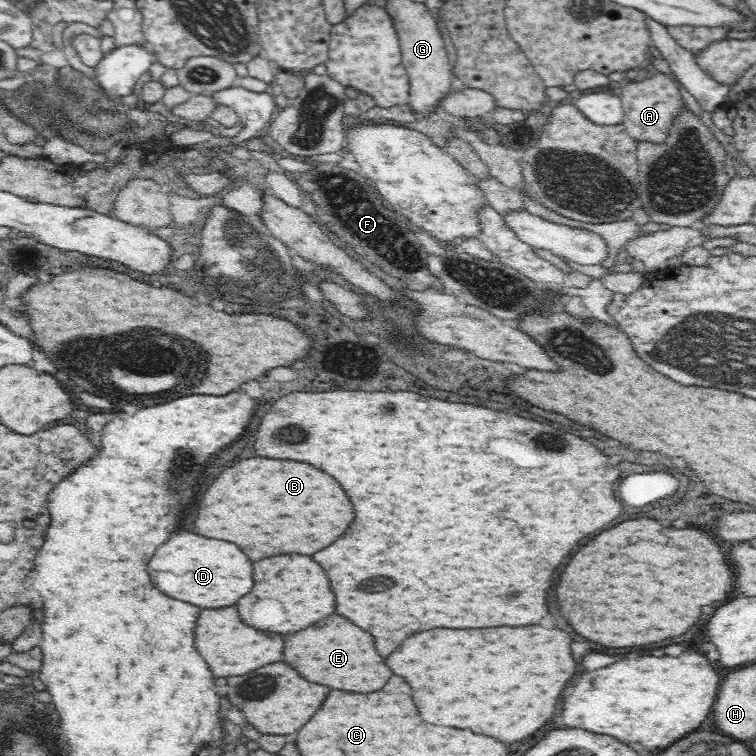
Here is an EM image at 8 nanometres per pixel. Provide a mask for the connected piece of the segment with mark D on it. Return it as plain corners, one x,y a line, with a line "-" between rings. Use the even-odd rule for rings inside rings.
192,532
170,534
160,546
156,546
146,564
146,572
154,588
170,598
194,604
198,608
230,606
236,598
240,598
240,594
248,592
248,586
252,586
250,560
240,554
238,546
232,546
232,542
196,536

